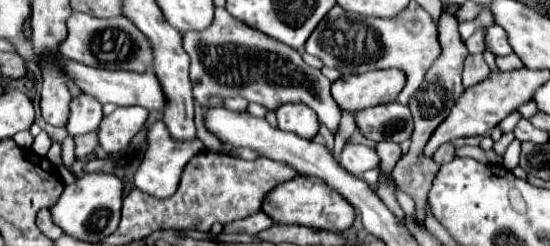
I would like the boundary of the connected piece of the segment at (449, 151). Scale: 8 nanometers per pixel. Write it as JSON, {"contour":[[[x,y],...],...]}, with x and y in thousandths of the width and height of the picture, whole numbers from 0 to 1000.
{"contour":[[[811,581],[811,589],[804,589],[793,622],[789,622],[789,654],[793,663],[815,663],[815,654],[822,654],[829,638],[829,589],[822,589],[822,581]]]}

